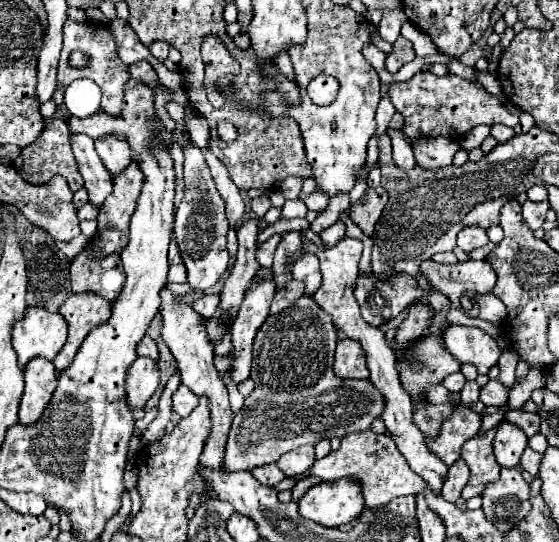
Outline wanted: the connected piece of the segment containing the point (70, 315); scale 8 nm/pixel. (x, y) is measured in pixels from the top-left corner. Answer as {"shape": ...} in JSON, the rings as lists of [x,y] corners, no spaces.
{"shape":[[[70,294],[70,298],[60,306],[60,314],[68,322],[68,340],[64,350],[60,350],[52,362],[58,370],[64,370],[76,356],[80,342],[84,342],[88,332],[110,316],[110,302],[92,294]]]}

